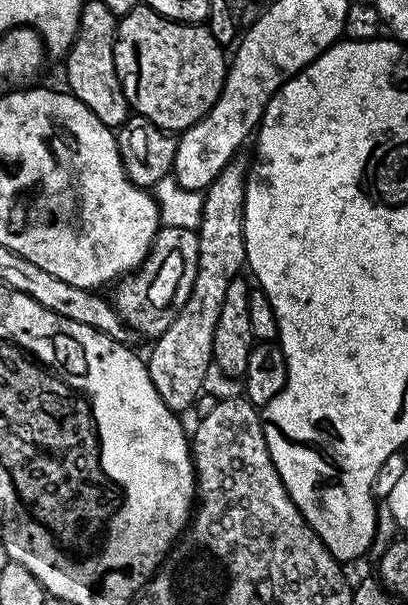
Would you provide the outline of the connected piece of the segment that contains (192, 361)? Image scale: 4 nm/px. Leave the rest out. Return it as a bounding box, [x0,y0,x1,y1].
[146,161,246,413]

